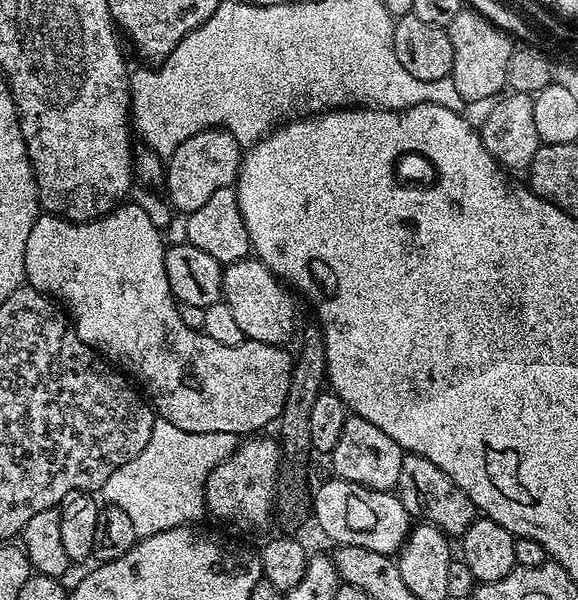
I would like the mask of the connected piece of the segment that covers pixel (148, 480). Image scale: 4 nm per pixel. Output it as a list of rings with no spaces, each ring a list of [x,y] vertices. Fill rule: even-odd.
[[[156,419],[153,426],[153,434],[145,445],[145,450],[137,454],[137,458],[129,458],[125,466],[113,470],[109,478],[104,482],[101,496],[107,504],[117,506],[129,514],[133,521],[133,530],[136,537],[161,534],[170,528],[181,528],[184,525],[191,526],[205,516],[205,501],[203,490],[207,487],[207,479],[212,470],[222,462],[228,460],[241,443],[239,436],[228,432],[190,432],[173,426],[173,422]]]

